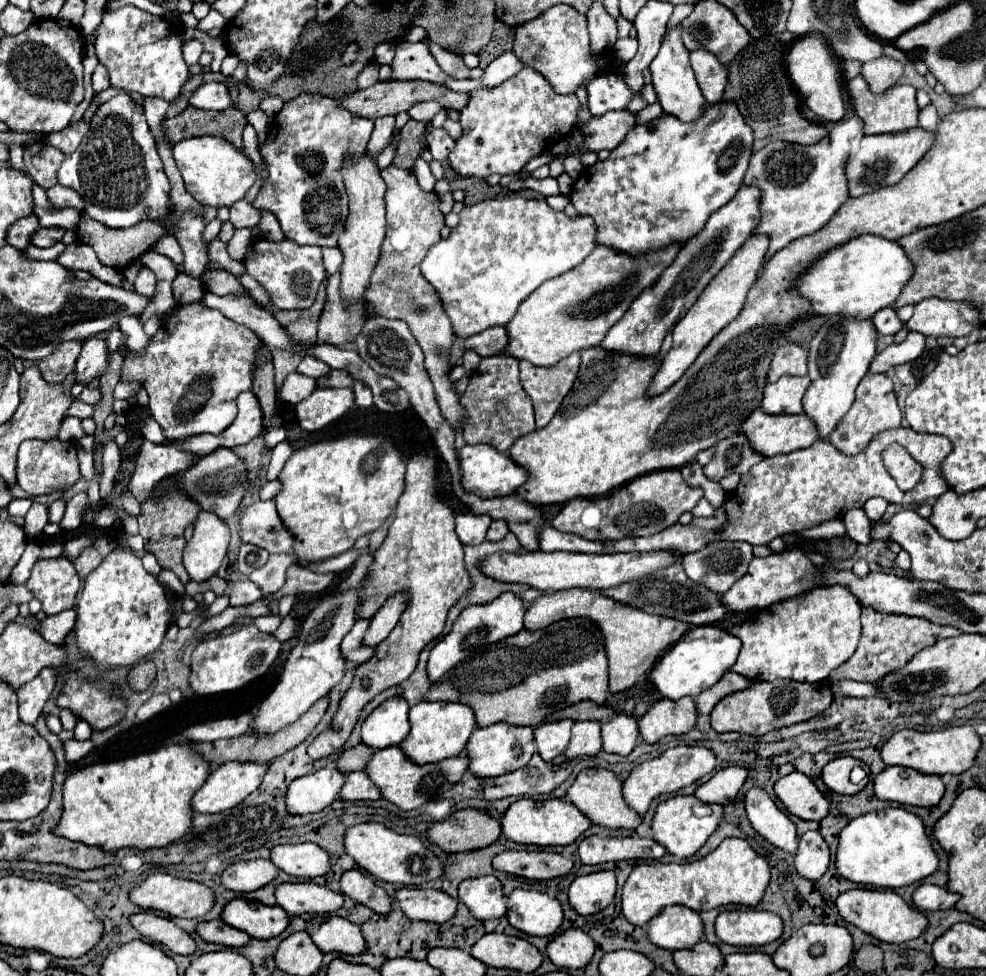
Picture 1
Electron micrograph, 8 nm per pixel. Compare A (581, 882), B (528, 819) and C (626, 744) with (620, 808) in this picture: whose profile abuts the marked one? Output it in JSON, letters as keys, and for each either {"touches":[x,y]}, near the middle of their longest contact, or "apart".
{"A":"apart","B":{"touches":[578,810]},"C":"apart"}

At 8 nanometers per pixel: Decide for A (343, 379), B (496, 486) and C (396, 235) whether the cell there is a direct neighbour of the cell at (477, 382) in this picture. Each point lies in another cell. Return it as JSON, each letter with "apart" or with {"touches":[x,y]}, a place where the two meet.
{"A":"apart","B":{"touches":[488,444]},"C":{"touches":[464,410]}}

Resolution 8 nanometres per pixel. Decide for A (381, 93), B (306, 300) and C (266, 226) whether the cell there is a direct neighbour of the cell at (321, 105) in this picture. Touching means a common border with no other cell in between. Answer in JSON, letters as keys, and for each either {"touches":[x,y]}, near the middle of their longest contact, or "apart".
{"A":{"touches":[351,112]},"B":{"touches":[301,244]},"C":{"touches":[276,220]}}

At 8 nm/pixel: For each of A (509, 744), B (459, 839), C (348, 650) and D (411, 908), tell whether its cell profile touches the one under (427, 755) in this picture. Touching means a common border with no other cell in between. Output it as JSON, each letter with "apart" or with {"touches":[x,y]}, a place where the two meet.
{"A":{"touches":[469,738]},"B":"apart","C":"apart","D":"apart"}

